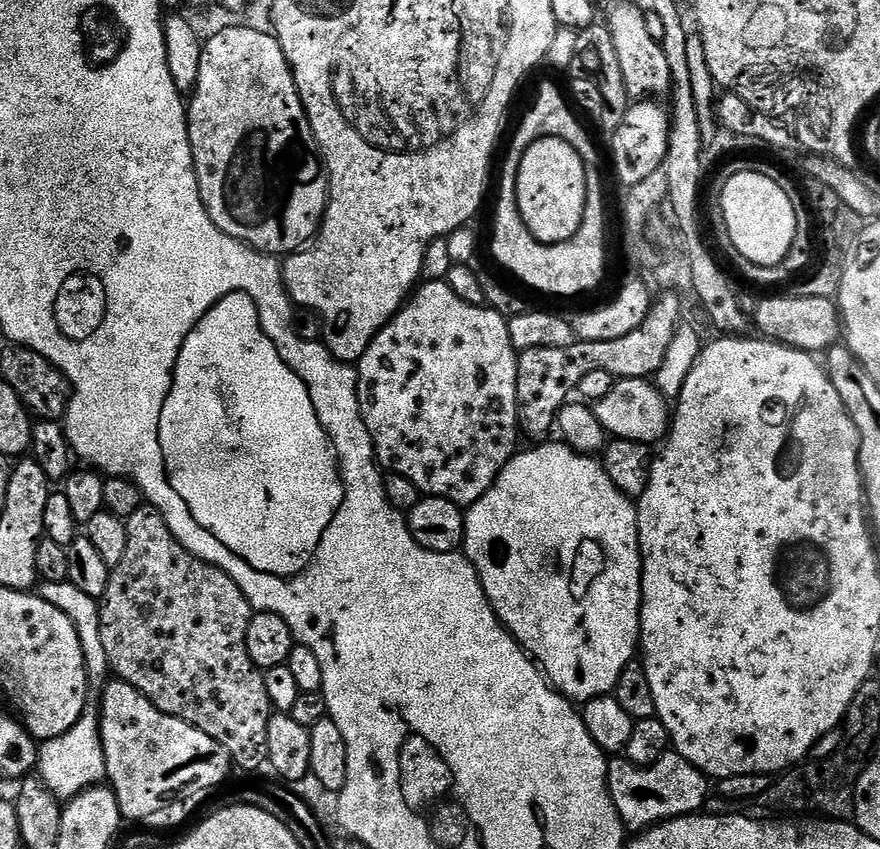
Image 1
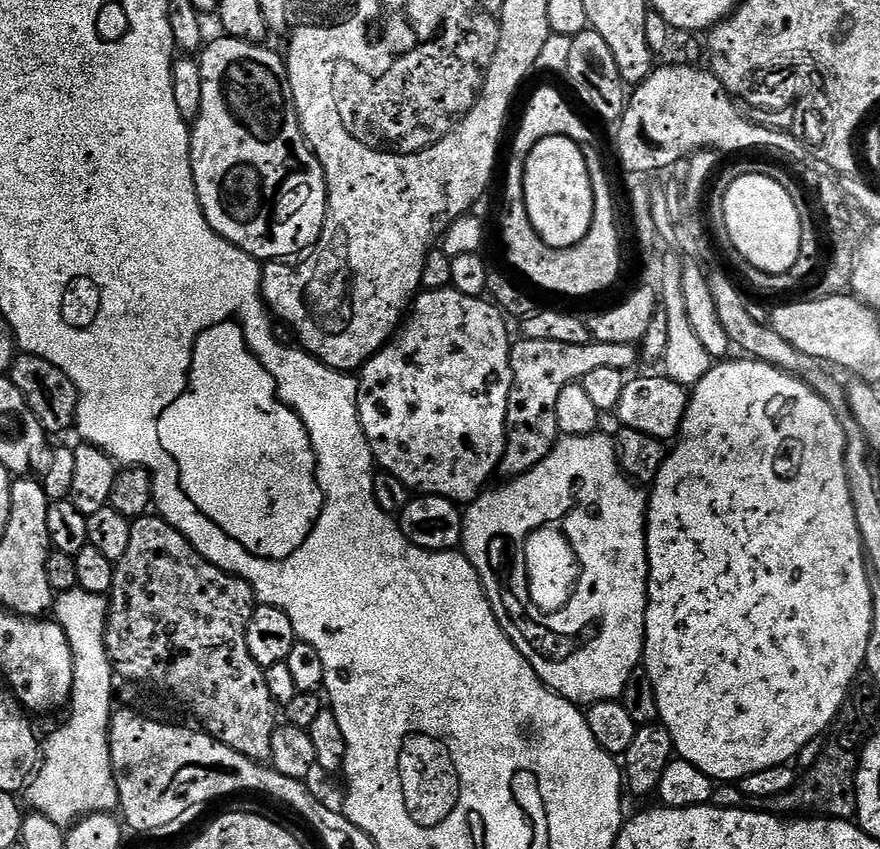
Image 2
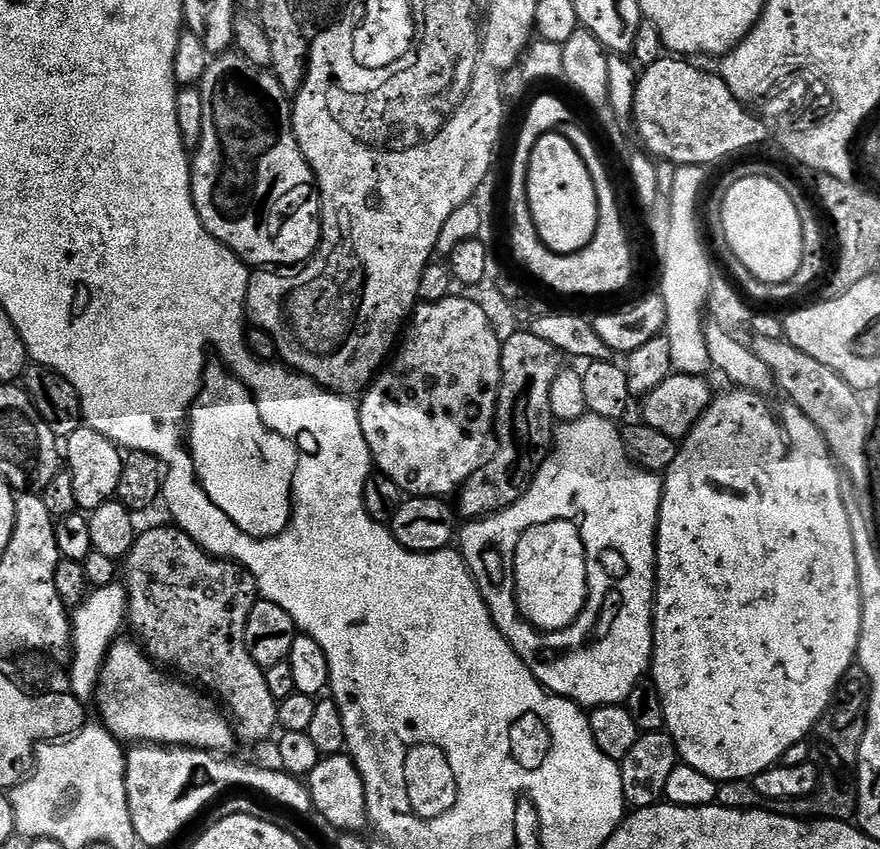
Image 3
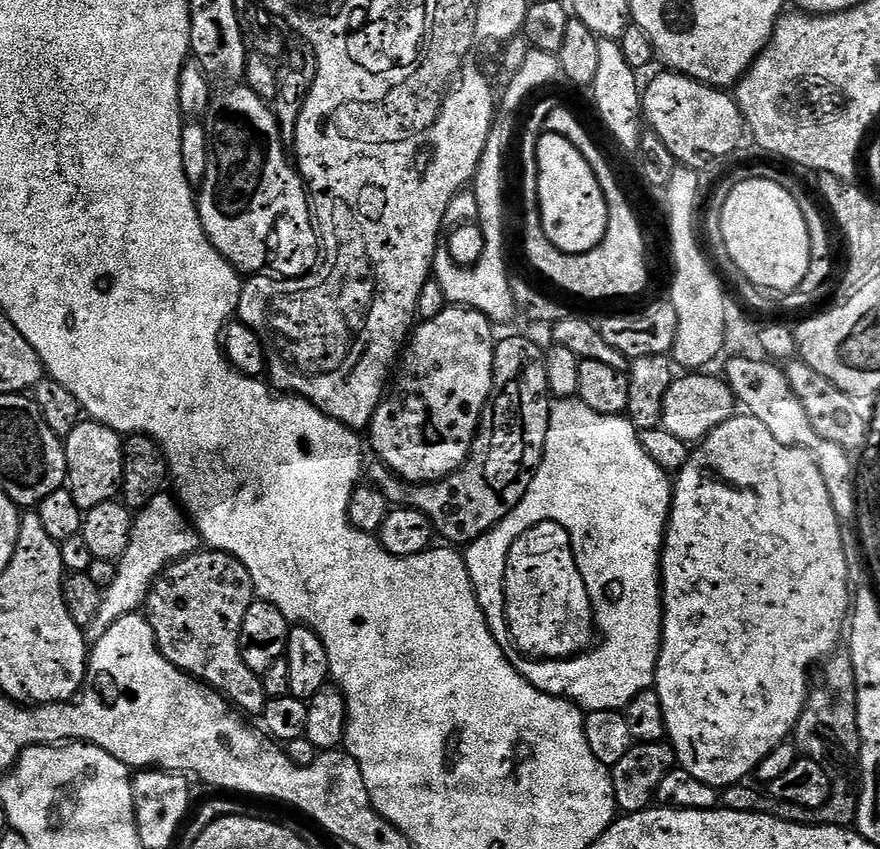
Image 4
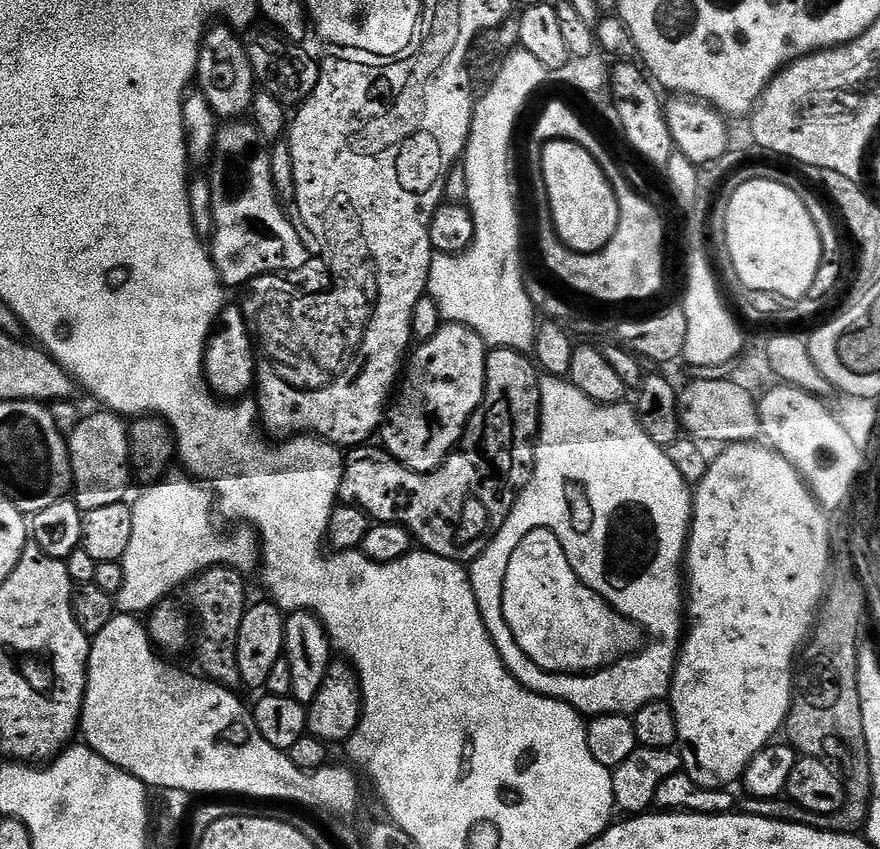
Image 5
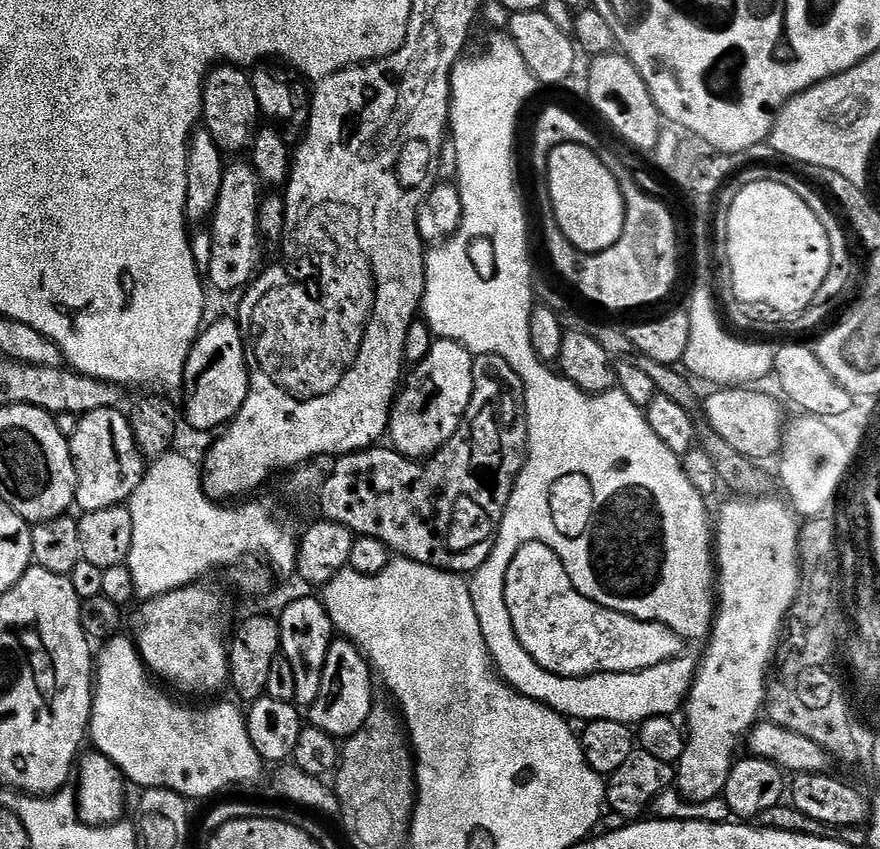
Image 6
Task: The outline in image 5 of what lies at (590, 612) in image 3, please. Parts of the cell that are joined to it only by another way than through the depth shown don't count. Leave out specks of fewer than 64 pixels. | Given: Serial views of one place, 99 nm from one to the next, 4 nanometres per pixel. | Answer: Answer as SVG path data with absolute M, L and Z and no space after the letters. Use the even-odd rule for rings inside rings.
M545 375L541 379L540 434L536 441L536 465L532 471L532 477L530 478L530 482L520 491L520 497L516 499L512 513L508 515L506 522L496 531L496 537L488 543L486 550L480 557L471 561L470 564L472 589L476 595L478 610L482 614L486 630L490 634L490 638L502 658L502 662L510 670L510 674L514 674L516 681L523 688L527 688L528 691L537 692L539 696L549 696L555 700L566 702L570 707L575 708L577 712L588 718L595 718L597 716L628 716L629 714L634 714L638 709L650 702L665 699L672 691L672 675L676 669L676 658L678 649L682 643L682 633L686 628L686 588L682 583L682 565L684 563L684 553L688 546L688 529L692 526L693 489L682 478L682 474L678 474L678 469L675 468L674 462L670 462L667 451L661 448L659 444L650 442L650 434L646 434L646 430L642 430L635 411L629 405L627 408L626 405L627 403L624 402L619 404L599 404L598 402L594 402L590 398L586 398L586 394L582 394L582 390L575 388L572 381L567 378ZM533 528L545 528L548 531L552 531L557 536L558 542L562 544L566 558L569 559L570 566L573 567L578 578L590 590L596 591L614 611L620 612L625 619L639 626L647 635L649 632L657 640L657 644L650 645L648 649L645 647L643 650L637 651L633 655L625 656L624 659L608 667L604 667L599 671L589 672L585 675L564 675L562 673L544 672L543 669L527 657L526 653L520 648L517 648L514 636L510 632L510 627L506 624L506 618L503 617L503 582L506 578L507 566L510 565L510 558L514 554L515 547L522 541L522 538L526 537L528 531Z

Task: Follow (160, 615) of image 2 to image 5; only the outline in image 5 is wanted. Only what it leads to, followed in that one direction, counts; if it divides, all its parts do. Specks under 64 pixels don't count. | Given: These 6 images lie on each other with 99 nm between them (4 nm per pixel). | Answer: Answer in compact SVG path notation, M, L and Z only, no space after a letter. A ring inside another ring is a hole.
M221 566L199 572L183 589L183 603L194 617L194 648L196 644L196 660L201 668L199 671L207 679L215 680L217 684L223 684L224 687L233 690L241 687L236 643L238 626L242 626L244 609L250 600L244 593L244 580L245 577L241 573Z

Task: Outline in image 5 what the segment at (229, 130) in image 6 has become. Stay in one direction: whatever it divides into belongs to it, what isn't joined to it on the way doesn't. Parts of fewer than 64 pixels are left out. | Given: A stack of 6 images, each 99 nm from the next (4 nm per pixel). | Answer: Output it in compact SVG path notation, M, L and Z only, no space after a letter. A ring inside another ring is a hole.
M215 27L205 31L204 41L200 43L194 84L206 102L210 102L210 110L214 110L217 118L224 122L236 122L251 113L252 99L258 91L256 75L250 66L243 39L231 27Z

